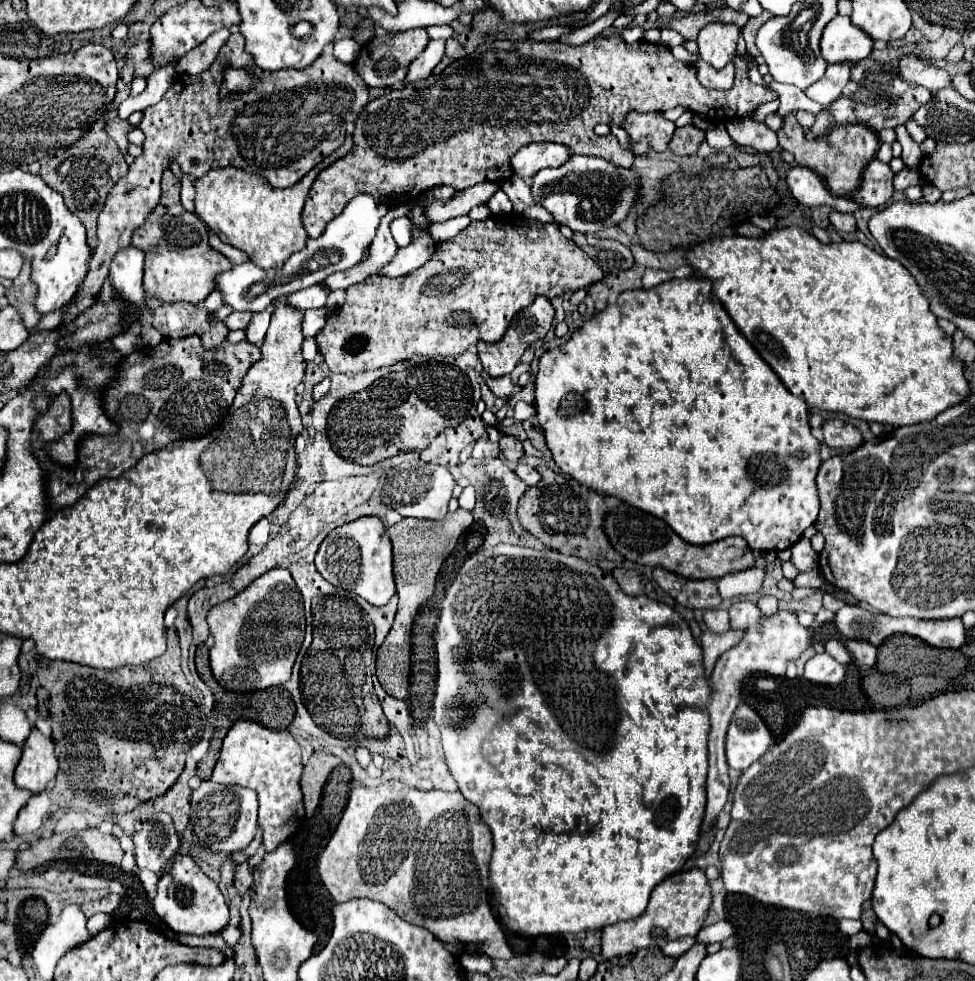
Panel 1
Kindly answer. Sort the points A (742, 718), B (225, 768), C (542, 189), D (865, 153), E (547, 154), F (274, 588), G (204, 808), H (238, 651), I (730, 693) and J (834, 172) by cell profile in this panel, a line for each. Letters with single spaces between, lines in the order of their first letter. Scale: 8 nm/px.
A
B
C
D J
E
F H
G
I

